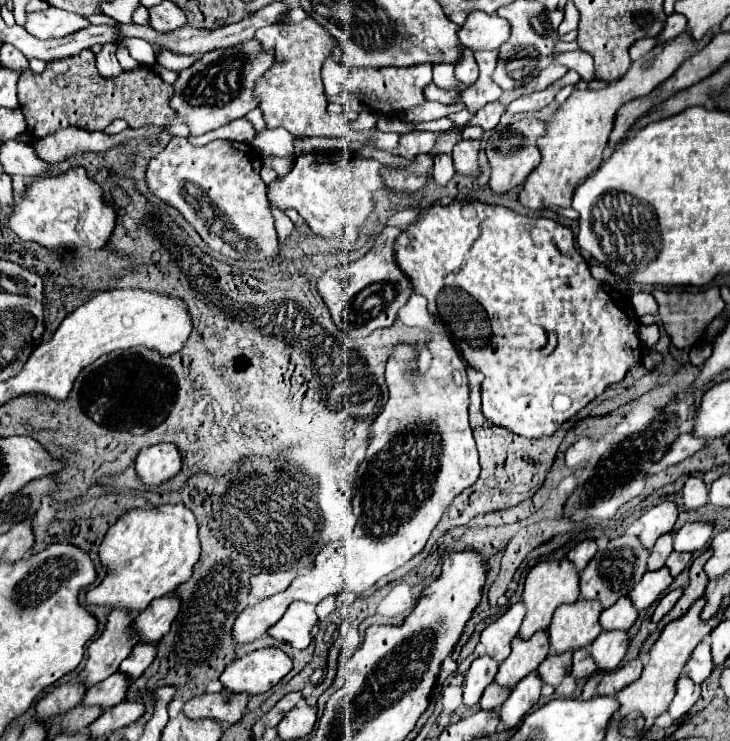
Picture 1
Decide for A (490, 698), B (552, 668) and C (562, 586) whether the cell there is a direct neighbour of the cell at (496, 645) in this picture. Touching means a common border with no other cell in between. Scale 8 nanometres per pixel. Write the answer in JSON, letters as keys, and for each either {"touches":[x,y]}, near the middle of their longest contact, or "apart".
{"A":"apart","B":"apart","C":{"touches":[523,617]}}

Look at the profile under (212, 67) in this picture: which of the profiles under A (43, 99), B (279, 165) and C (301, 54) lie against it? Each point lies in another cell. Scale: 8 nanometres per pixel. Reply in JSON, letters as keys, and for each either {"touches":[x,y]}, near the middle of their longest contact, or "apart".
{"A":{"touches":[169,101]},"B":"apart","C":{"touches":[265,71]}}

